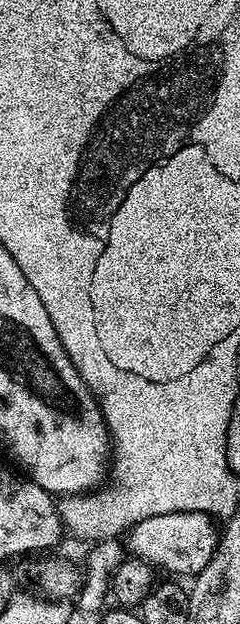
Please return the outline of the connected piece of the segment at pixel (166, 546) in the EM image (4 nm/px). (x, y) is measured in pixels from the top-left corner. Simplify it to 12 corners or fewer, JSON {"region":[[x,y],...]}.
{"region":[[208,513],[151,515],[128,552],[189,579],[211,563],[219,529]]}

